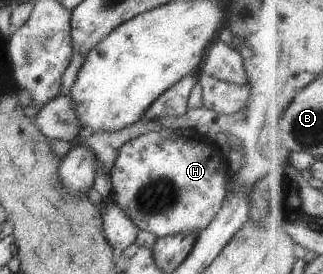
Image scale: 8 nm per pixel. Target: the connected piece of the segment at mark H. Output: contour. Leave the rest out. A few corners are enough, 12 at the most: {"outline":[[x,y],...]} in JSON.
{"outline":[[161,128],[125,141],[113,201],[155,237],[197,234],[225,197],[212,138]]}

